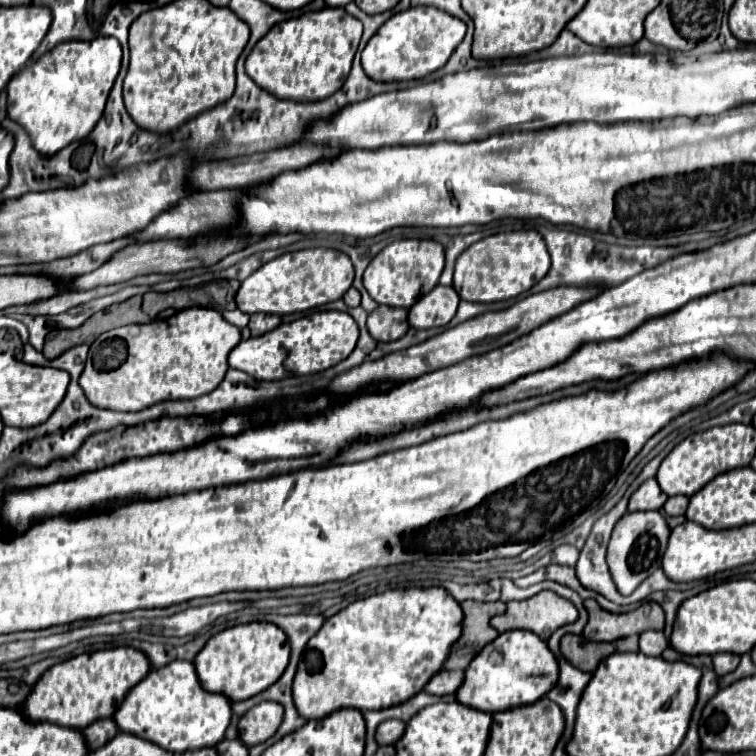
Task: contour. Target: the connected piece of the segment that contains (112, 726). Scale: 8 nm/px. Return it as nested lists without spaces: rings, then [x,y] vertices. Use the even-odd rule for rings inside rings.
[[[113,718],[97,720],[91,726],[85,728],[85,738],[89,740],[89,750],[97,750],[105,746],[109,740],[113,740],[119,734],[119,726],[115,724]]]

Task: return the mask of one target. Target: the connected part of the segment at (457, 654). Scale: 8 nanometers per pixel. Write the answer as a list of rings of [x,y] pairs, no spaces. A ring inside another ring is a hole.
[[[461,602],[461,608],[465,612],[465,630],[461,634],[461,640],[453,644],[453,656],[449,656],[449,662],[445,668],[449,670],[465,670],[471,660],[483,650],[489,642],[493,642],[499,632],[489,624],[489,620],[495,614],[505,612],[505,602]]]

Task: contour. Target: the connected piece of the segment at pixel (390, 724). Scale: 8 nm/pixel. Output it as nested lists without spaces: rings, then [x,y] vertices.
[[[387,720],[387,722],[379,724],[375,738],[379,744],[395,744],[397,738],[401,738],[401,734],[405,734],[405,722]]]

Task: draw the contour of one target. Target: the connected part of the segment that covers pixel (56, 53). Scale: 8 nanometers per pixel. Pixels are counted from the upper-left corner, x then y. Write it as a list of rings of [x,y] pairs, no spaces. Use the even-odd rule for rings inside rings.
[[[99,36],[93,40],[69,40],[65,44],[59,44],[53,50],[49,50],[47,54],[43,54],[39,60],[25,66],[25,70],[21,70],[21,74],[15,74],[9,80],[7,114],[11,120],[15,120],[17,124],[21,124],[25,128],[25,132],[29,134],[29,138],[33,142],[33,148],[39,154],[53,156],[55,152],[59,152],[73,140],[85,138],[95,128],[95,124],[99,122],[99,118],[103,114],[107,96],[119,74],[119,68],[121,68],[121,46],[115,38]]]

